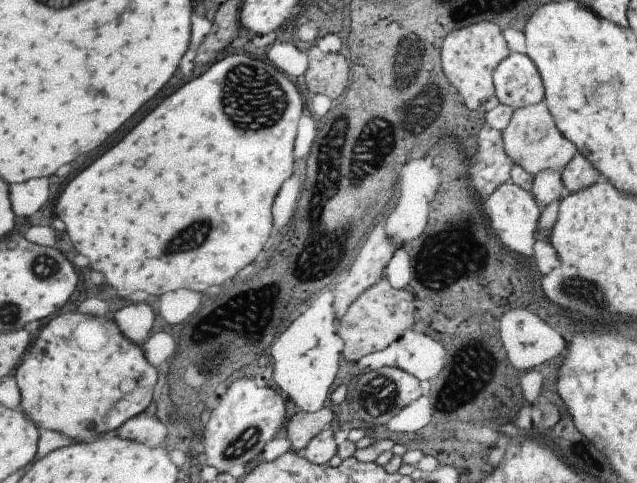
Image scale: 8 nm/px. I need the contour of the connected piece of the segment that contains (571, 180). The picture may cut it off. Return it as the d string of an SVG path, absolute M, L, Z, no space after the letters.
M582 152L576 154L576 157L563 169L561 176L570 194L588 189L603 179L598 168Z

